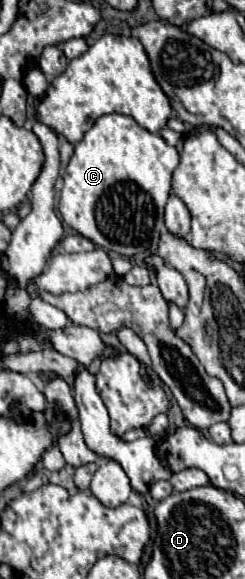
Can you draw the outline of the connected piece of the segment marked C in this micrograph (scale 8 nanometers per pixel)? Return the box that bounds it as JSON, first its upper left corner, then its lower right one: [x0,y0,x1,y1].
[59,113,179,257]

